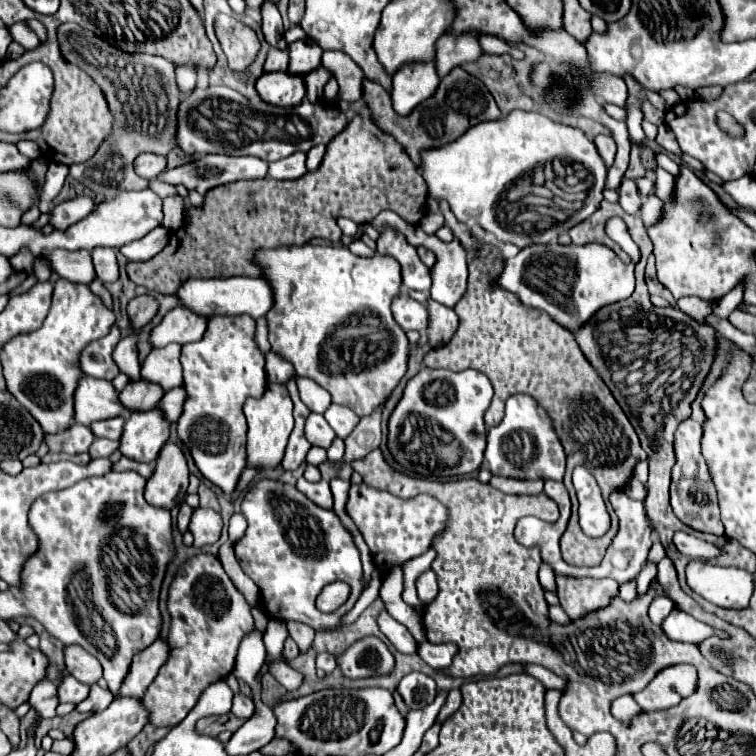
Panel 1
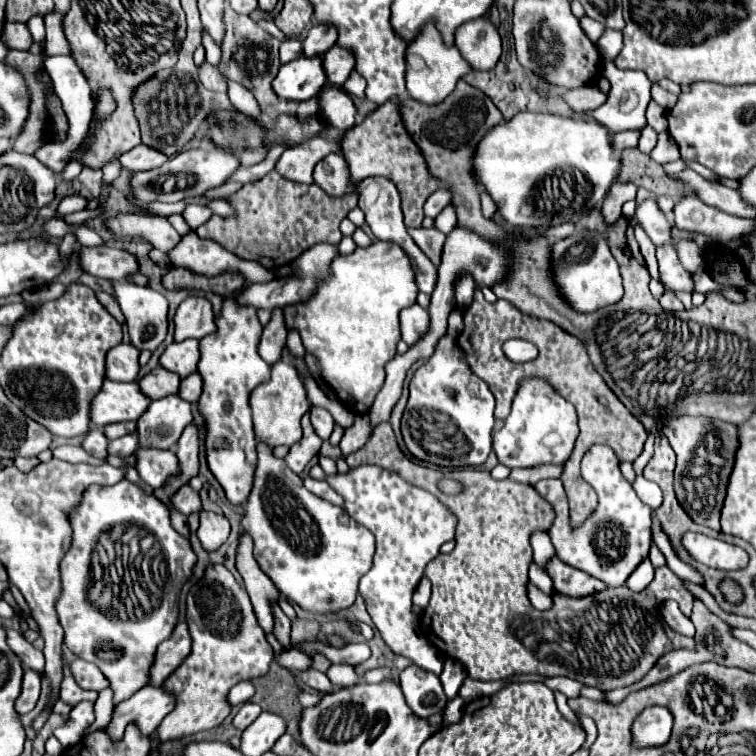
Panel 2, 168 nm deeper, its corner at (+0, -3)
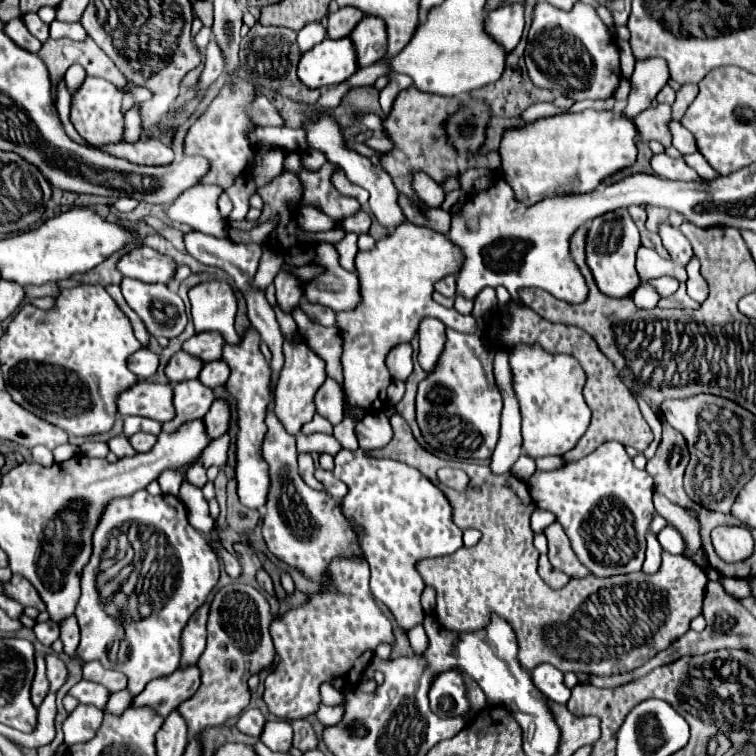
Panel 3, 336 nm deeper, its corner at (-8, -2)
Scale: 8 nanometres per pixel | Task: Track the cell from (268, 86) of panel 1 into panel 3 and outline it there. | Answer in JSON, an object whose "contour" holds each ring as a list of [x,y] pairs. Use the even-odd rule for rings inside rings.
{"contour":[[[349,36],[331,40],[325,38],[315,48],[303,54],[297,74],[309,88],[323,88],[347,80],[357,72],[355,46]]]}

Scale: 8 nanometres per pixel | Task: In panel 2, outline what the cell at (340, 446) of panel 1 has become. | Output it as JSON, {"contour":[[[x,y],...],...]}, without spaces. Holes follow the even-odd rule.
{"contour":[[[357,415],[355,423],[343,433],[343,439],[341,439],[341,453],[343,453],[343,457],[351,455],[361,445],[365,445],[369,437],[371,435],[369,435],[369,419],[367,419],[367,415]]]}

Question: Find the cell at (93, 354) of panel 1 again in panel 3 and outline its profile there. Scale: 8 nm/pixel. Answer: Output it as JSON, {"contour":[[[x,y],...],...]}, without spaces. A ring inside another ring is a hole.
{"contour":[[[147,348],[137,350],[131,358],[129,358],[129,370],[139,378],[139,380],[147,380],[157,372],[159,366],[159,356],[153,354]]]}

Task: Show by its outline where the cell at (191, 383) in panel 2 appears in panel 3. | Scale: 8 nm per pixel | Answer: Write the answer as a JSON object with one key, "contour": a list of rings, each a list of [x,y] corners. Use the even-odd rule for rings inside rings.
{"contour":[[[213,360],[213,362],[207,362],[199,374],[199,380],[209,386],[209,388],[215,388],[215,386],[221,386],[225,384],[229,378],[229,368],[227,368],[227,362],[225,360]]]}

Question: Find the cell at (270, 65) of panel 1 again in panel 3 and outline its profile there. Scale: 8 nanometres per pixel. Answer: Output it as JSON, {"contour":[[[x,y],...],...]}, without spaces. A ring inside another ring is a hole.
{"contour":[[[309,22],[303,30],[299,30],[299,36],[297,36],[297,42],[299,42],[301,52],[311,50],[325,36],[327,36],[327,30],[325,30],[325,24],[323,22]]]}

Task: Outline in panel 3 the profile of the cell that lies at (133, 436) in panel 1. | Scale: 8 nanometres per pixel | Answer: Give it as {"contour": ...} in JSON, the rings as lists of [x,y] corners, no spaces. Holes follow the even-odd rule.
{"contour":[[[199,378],[195,380],[183,380],[183,382],[175,382],[173,384],[173,404],[177,410],[177,416],[173,422],[163,424],[165,432],[173,432],[175,428],[179,428],[183,422],[187,420],[195,420],[195,418],[203,418],[211,406],[211,402],[215,400],[213,390],[207,388],[205,384],[201,384]]]}

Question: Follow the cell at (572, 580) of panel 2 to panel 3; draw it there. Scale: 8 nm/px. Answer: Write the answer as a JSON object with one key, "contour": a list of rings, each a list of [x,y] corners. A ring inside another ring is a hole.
{"contour":[[[553,522],[551,526],[547,526],[543,530],[543,534],[547,536],[549,542],[549,560],[555,568],[563,570],[565,574],[569,574],[571,578],[585,578],[591,572],[577,560],[575,552],[571,552],[571,544],[561,528],[559,522]]]}

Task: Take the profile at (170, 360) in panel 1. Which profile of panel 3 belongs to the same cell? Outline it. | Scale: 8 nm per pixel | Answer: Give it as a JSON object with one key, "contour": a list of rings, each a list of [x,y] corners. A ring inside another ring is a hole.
{"contour":[[[199,332],[183,344],[183,350],[193,356],[199,356],[203,362],[209,362],[221,358],[223,344],[225,340],[219,332]]]}

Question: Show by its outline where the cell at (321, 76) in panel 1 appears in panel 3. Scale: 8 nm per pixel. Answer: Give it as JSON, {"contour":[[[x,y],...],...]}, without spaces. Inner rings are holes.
{"contour":[[[365,16],[351,32],[357,50],[359,68],[371,66],[387,54],[387,28],[379,16]]]}

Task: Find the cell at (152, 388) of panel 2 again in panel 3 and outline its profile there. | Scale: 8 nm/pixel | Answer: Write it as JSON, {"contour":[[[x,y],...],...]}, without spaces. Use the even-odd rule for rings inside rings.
{"contour":[[[175,352],[165,368],[165,374],[171,382],[179,382],[179,380],[191,380],[197,378],[199,372],[203,368],[203,360],[199,360],[197,356],[191,356],[189,352]]]}

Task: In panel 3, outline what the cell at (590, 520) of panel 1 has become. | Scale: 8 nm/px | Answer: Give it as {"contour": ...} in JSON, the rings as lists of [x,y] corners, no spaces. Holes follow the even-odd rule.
{"contour":[[[607,442],[607,444],[601,444],[589,456],[585,456],[583,460],[567,462],[561,468],[549,470],[549,472],[537,470],[529,478],[527,488],[529,488],[529,494],[539,508],[551,510],[557,516],[565,534],[571,540],[571,548],[573,548],[575,556],[579,558],[581,564],[585,564],[589,568],[591,574],[605,578],[605,576],[637,572],[643,566],[645,534],[647,534],[651,518],[655,514],[653,500],[651,500],[653,480],[645,470],[637,470],[633,466],[633,460],[625,452],[623,444]]]}

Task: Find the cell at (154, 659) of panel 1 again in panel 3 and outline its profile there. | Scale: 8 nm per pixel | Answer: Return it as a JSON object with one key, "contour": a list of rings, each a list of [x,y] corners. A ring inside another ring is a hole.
{"contour":[[[203,604],[187,622],[181,636],[181,646],[183,646],[181,666],[197,664],[199,656],[203,654],[207,642],[207,616],[209,616],[209,604]]]}

